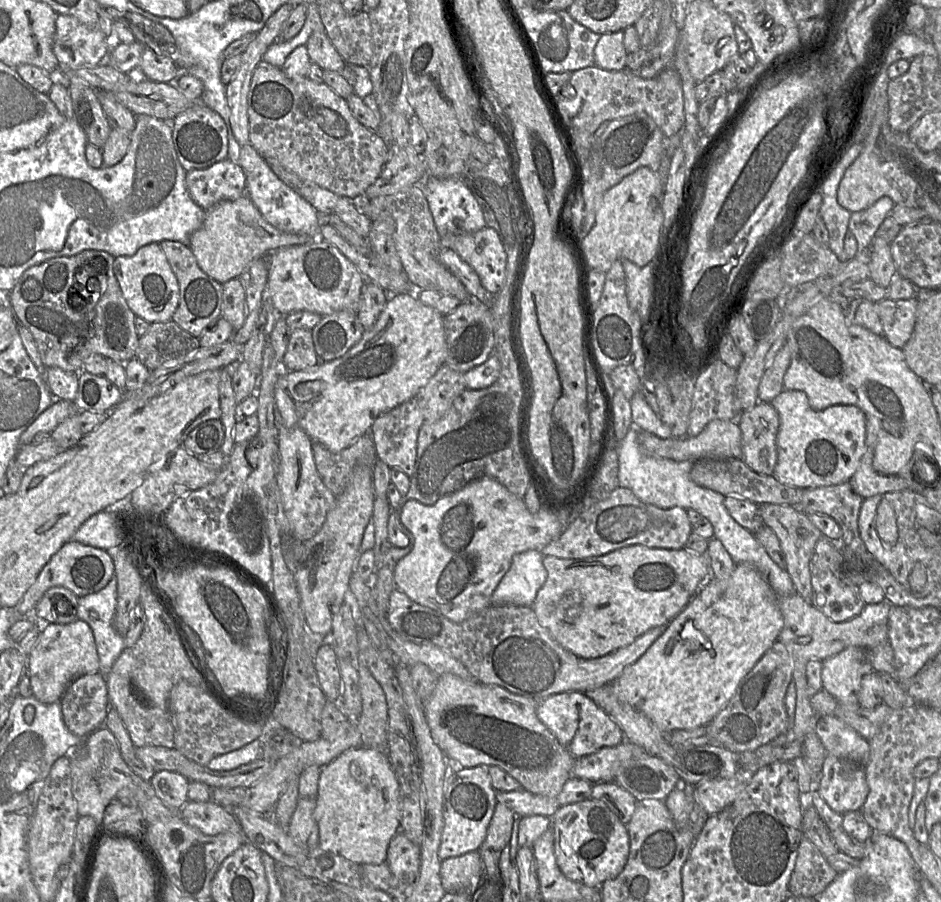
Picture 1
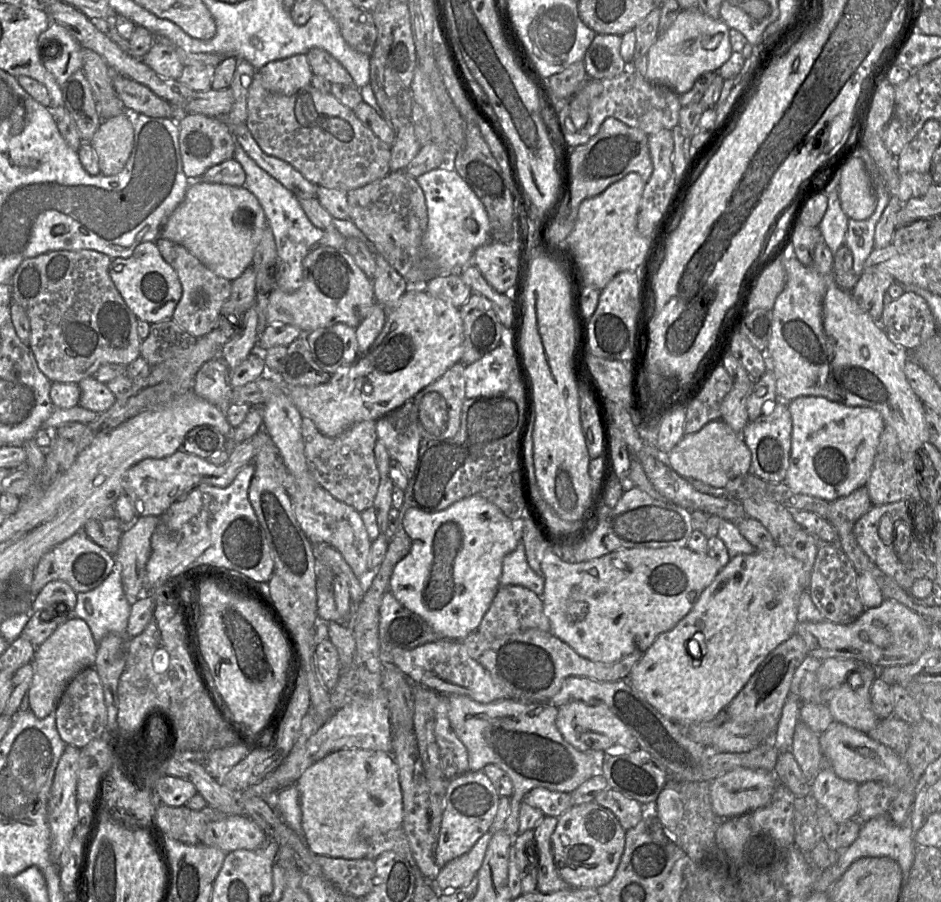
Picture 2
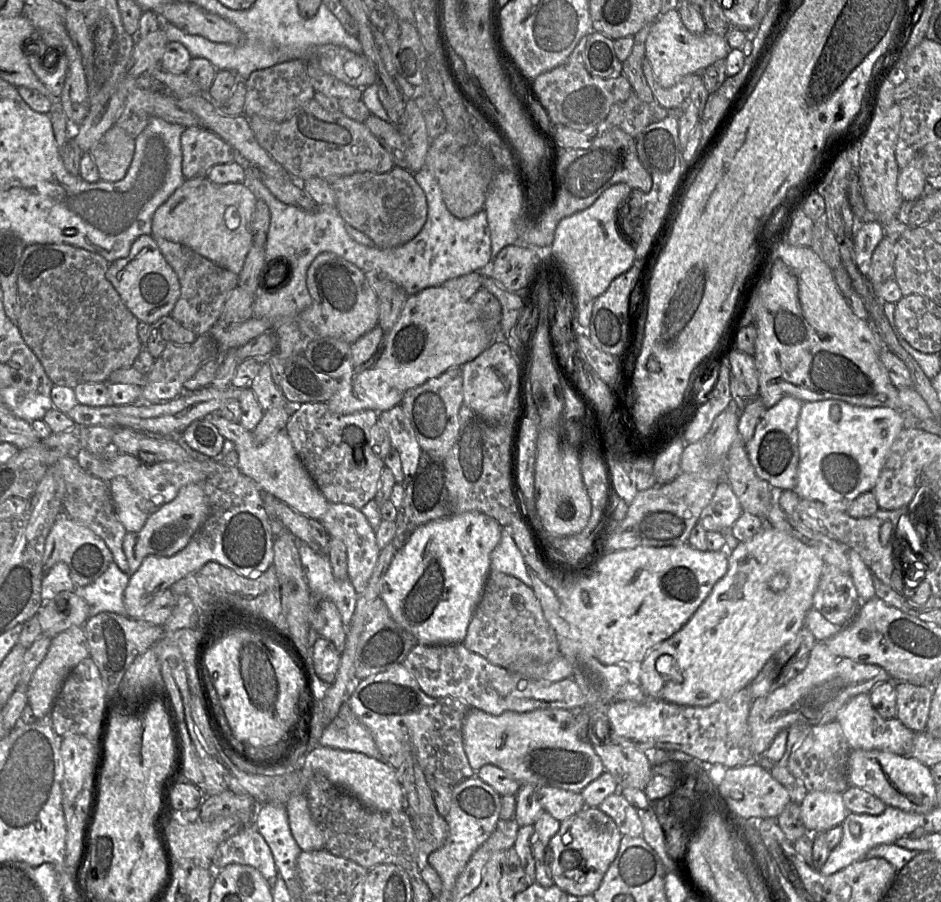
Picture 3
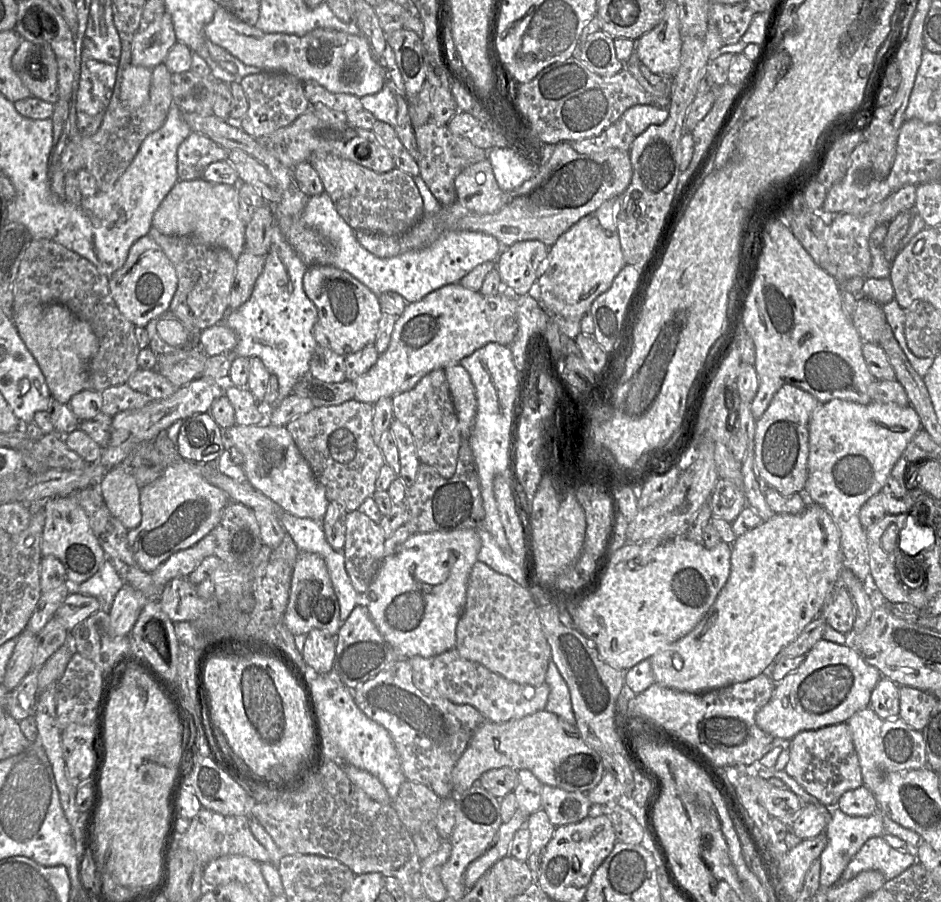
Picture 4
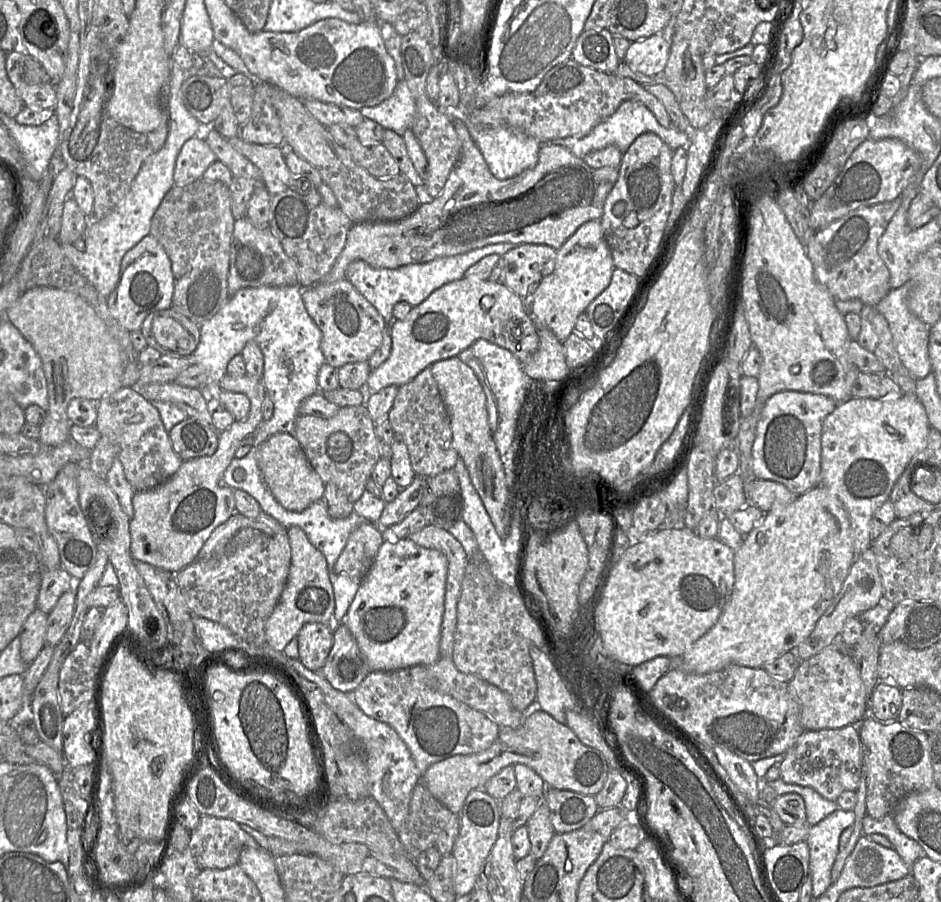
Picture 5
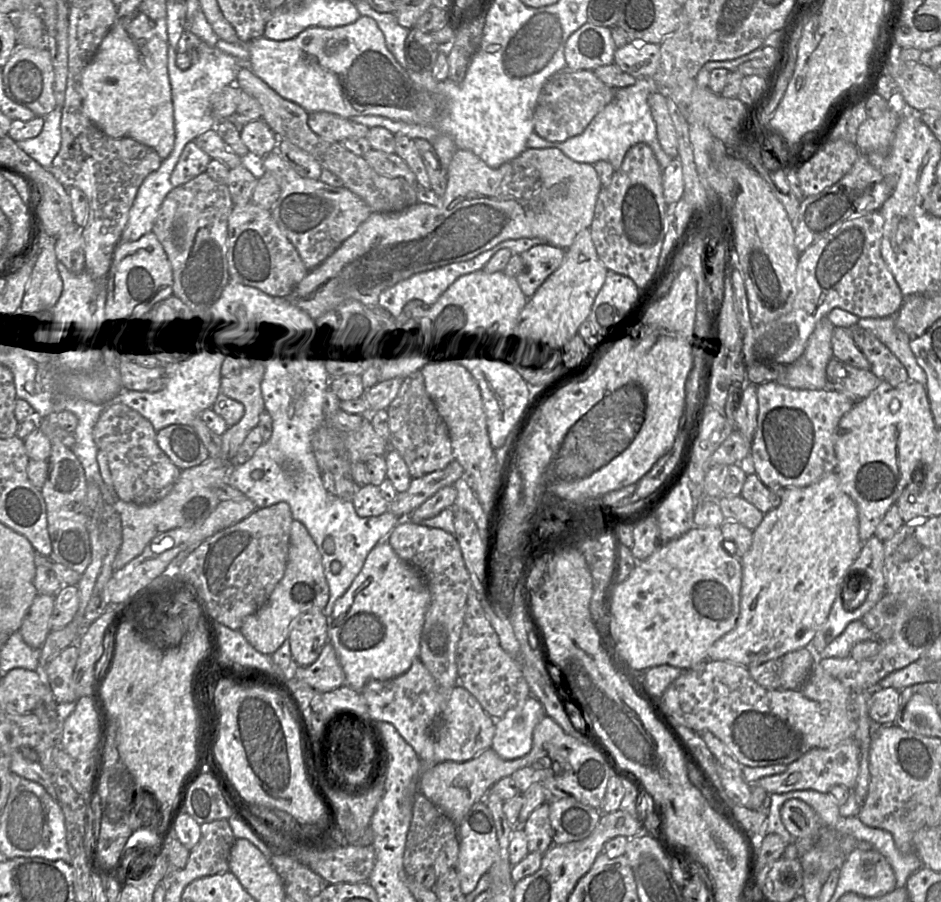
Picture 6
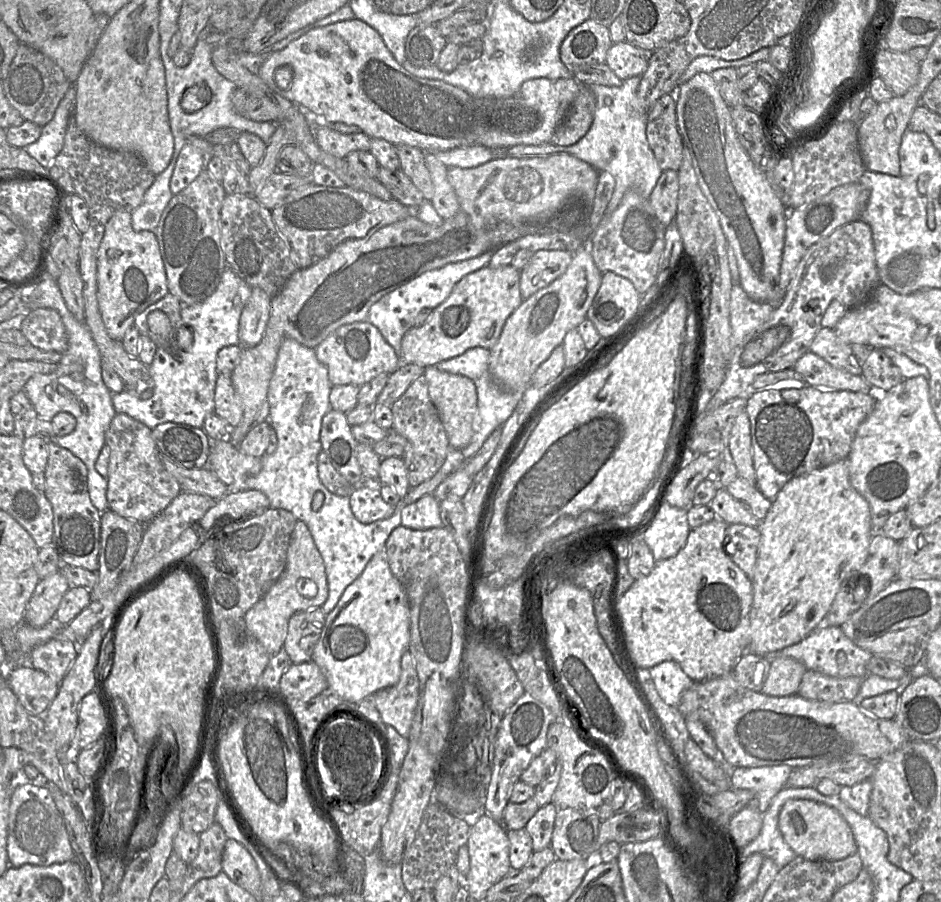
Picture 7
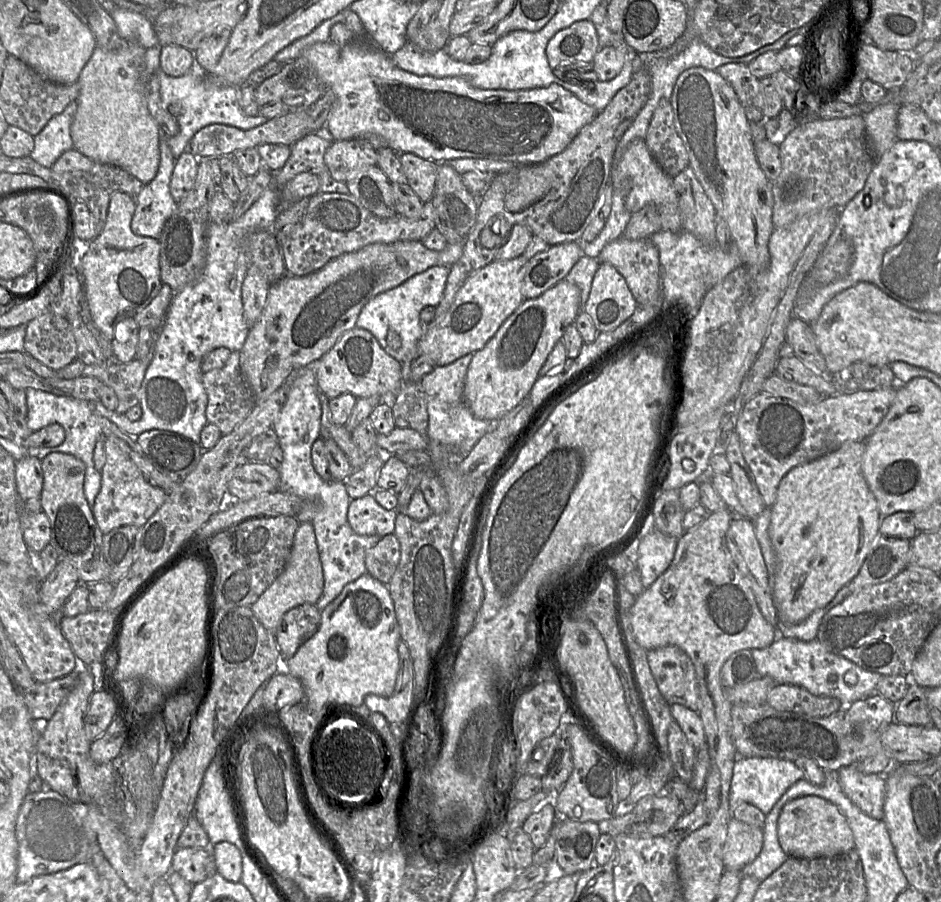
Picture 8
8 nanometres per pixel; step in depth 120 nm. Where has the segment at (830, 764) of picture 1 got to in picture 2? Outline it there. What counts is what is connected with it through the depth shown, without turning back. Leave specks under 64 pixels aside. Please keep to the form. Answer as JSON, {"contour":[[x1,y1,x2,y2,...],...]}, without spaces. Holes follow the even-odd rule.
{"contour":[[824,766,810,787,818,806,827,810,839,825,858,814,859,784,839,778,829,766]]}

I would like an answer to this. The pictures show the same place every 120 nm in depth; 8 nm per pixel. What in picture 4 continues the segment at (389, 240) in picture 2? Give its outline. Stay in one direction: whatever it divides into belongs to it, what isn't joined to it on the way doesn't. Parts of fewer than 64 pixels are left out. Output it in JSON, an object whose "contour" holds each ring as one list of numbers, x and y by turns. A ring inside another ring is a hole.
{"contour":[[314,153,307,162,317,171,338,213,355,231,398,236,424,216,423,199,414,178,396,167,386,173,377,173,330,153]]}

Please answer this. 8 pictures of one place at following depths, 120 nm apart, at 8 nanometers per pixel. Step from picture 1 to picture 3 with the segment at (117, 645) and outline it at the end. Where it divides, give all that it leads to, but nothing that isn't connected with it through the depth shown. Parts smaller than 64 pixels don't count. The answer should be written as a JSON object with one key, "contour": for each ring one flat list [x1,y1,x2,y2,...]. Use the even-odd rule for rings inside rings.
{"contour":[[115,563,91,584,75,586,74,593,83,598,89,606,89,617,102,612,125,615,123,594,128,585,129,575,123,573]]}

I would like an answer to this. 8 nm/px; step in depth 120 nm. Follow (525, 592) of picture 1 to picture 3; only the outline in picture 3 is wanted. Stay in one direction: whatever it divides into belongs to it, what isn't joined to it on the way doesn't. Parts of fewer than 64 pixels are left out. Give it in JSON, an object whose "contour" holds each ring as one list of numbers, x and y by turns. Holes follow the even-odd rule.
{"contour":[[510,526,502,528,501,540,490,554,491,571,513,576,532,588,532,581,527,574,527,565,511,535]]}

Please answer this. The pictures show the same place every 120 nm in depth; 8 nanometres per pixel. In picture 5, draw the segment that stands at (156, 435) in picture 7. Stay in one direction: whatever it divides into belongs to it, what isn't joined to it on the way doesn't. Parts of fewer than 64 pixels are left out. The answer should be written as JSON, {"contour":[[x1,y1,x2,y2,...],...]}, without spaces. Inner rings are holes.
{"contour":[[186,418,168,435,174,452,182,461,187,461,213,455,218,447,219,433,196,419]]}

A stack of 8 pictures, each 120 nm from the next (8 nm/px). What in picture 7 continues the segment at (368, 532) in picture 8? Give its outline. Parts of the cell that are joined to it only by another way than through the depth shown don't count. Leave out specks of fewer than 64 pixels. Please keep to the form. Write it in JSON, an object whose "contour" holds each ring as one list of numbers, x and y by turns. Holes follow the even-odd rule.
{"contour":[[366,481,363,486,354,486,355,490,350,496,350,506,354,516,364,524,391,517,396,506,384,501,381,496,381,482]]}

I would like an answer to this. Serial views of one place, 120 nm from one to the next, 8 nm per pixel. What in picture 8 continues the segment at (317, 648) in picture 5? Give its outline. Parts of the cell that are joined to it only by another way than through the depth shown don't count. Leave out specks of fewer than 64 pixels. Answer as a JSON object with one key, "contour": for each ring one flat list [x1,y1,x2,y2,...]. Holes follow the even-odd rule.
{"contour":[[303,604,286,612,275,634,281,654,287,659,292,657,317,632,320,622,321,611,314,604]]}

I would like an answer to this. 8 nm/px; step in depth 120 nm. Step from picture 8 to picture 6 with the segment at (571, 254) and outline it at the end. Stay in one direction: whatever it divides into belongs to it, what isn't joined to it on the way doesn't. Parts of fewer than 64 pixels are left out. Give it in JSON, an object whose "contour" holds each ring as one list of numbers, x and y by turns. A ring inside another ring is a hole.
{"contour":[[551,244,536,245,520,254,522,270,515,278,527,299,560,267,564,255,565,250]]}

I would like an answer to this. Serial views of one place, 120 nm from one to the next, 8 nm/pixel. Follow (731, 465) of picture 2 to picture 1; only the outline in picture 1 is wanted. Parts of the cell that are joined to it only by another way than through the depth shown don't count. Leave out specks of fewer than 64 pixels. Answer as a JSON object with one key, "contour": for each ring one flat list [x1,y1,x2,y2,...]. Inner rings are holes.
{"contour":[[714,419,695,437,685,436,683,438,662,439,648,431,639,430,638,442,644,450,644,454,671,459,676,462,697,461,705,458,742,459,743,455,741,430,737,422,731,420]]}

